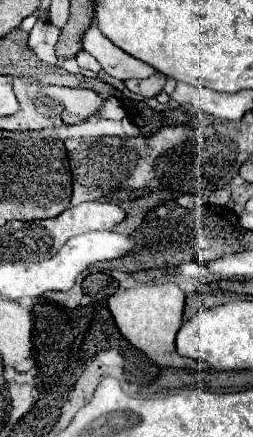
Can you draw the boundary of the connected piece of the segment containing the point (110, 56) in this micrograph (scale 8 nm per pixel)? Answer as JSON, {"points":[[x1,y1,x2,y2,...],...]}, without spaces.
{"points":[[96,23,90,25,90,29,84,33,84,43,82,47,92,53,96,57,96,61,102,65,102,69,120,79,120,81,126,81,126,79,146,79,146,77,152,77,156,75,158,71,150,65,146,65,144,61,128,55,126,51,122,51,120,47,116,47,108,37,104,37,98,29]]}

